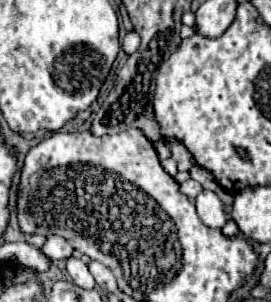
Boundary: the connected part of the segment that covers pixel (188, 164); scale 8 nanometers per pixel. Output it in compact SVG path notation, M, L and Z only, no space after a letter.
M172 138L172 157L178 162L178 171L189 171L195 164L192 154L176 138Z

